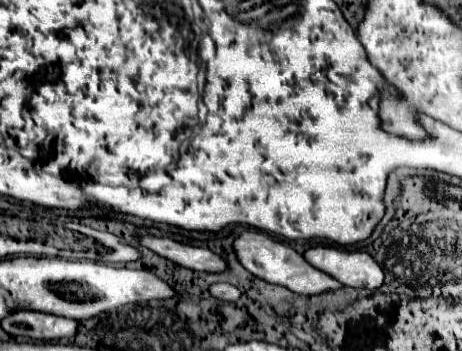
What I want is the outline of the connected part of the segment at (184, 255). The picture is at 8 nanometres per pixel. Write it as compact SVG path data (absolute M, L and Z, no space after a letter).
M142 237L142 245L158 253L160 257L166 257L182 267L194 269L194 271L206 271L206 273L222 273L228 269L226 261L204 247L192 247L176 243L168 237Z

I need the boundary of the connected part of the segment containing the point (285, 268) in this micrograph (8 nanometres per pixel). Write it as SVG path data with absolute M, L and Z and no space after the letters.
M244 231L236 241L234 241L234 251L238 255L238 261L256 277L274 283L274 285L282 285L298 295L320 295L324 291L336 291L342 289L342 285L330 277L328 273L312 267L304 255L296 253L292 247L282 245L278 241L274 241L270 235L262 233L262 231Z

